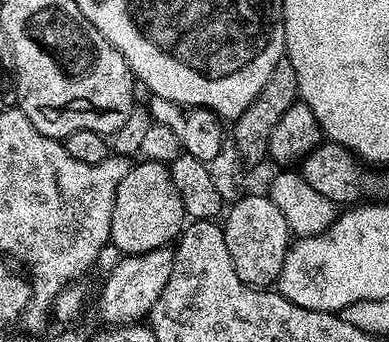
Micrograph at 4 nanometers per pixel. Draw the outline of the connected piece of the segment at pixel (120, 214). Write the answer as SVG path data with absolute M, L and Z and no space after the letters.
M144 159L130 164L127 175L115 191L115 207L111 211L110 242L121 255L146 253L172 246L187 224L183 199L175 191L175 183L164 161Z

